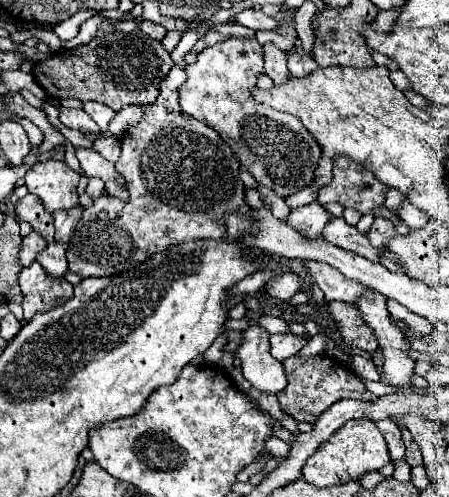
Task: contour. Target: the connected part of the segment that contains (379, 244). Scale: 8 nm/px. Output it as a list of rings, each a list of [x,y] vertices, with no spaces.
[[[375,218],[371,230],[369,230],[369,240],[371,240],[371,246],[375,248],[383,248],[383,244],[395,234],[395,228],[393,224],[387,220],[387,218]]]

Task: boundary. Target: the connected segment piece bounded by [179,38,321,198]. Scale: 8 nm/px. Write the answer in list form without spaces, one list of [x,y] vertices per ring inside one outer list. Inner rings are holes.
[[[229,38],[205,48],[197,62],[187,66],[187,82],[179,88],[179,104],[183,114],[211,126],[233,148],[237,160],[257,184],[287,198],[313,184],[321,148],[295,116],[255,102],[253,88],[261,74],[263,48],[257,40]]]

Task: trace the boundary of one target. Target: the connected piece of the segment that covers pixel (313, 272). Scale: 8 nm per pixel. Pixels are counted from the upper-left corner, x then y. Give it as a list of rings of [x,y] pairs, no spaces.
[[[305,260],[303,262],[307,274],[319,284],[319,288],[325,292],[325,298],[329,302],[333,300],[341,300],[341,302],[355,302],[365,286],[355,282],[355,280],[347,280],[343,274],[339,274],[335,268],[331,268],[329,264],[323,262],[313,262],[313,260]]]

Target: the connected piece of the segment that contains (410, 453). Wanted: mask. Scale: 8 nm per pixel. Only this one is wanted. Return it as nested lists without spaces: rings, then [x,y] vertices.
[[[405,426],[401,428],[401,432],[403,432],[403,442],[405,442],[405,446],[407,446],[407,452],[405,452],[405,462],[407,462],[409,466],[421,466],[421,464],[423,464],[421,450],[419,450],[419,446],[415,444],[415,440],[413,440],[411,432],[409,432]]]

